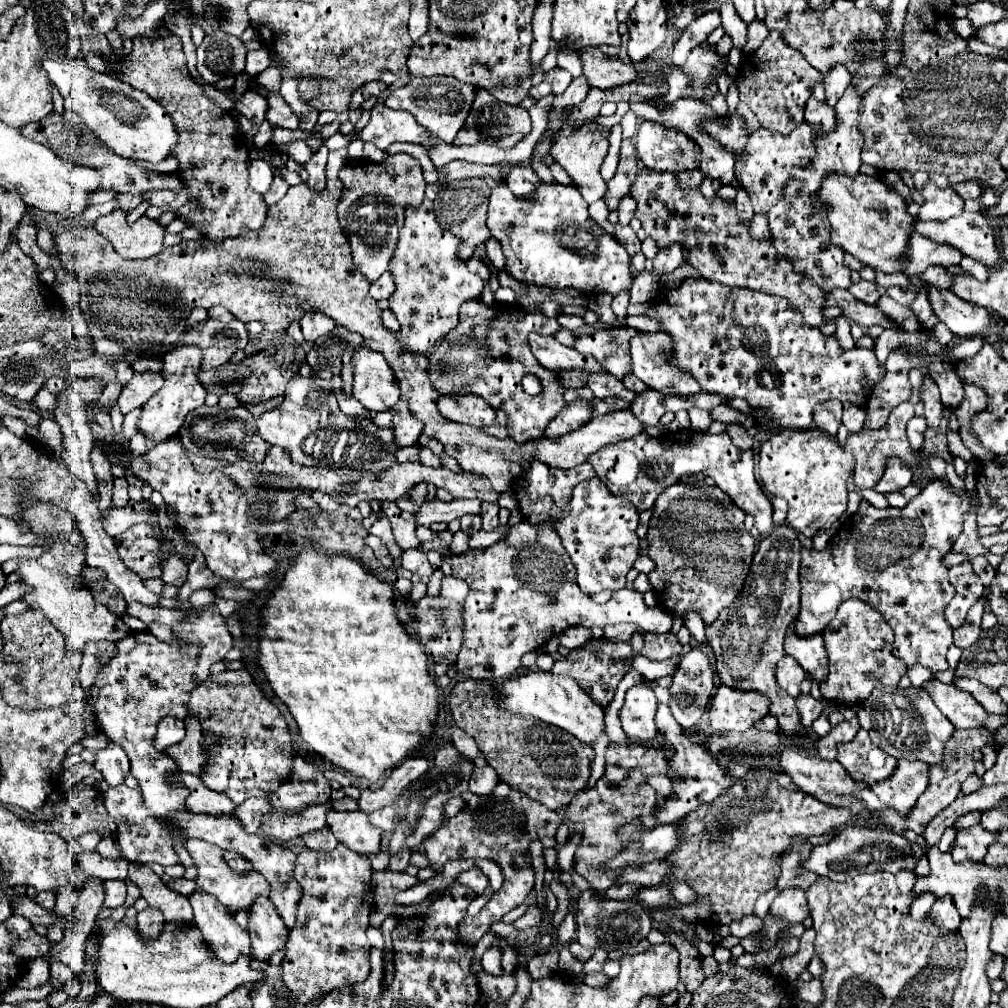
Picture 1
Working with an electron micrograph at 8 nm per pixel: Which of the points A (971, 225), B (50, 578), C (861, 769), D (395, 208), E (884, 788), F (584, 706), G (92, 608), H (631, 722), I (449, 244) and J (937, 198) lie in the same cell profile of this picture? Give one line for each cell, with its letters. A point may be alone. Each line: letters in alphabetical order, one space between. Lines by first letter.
A
B G
C
D
E
F
H
I
J

